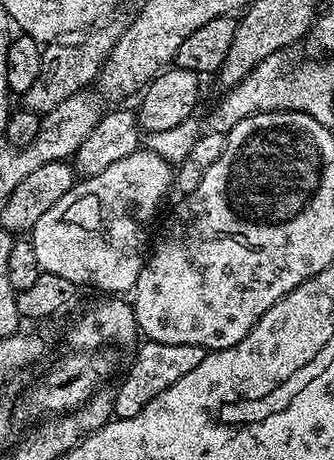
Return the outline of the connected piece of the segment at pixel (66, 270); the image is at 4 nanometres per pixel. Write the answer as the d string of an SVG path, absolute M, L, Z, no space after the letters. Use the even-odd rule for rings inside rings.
M143 148L130 156L110 164L105 172L77 181L70 192L38 220L30 234L30 241L37 253L38 262L45 273L65 277L79 287L92 286L106 294L124 294L131 291L141 274L148 255L146 224L155 216L162 200L174 186L171 163L156 153Z

